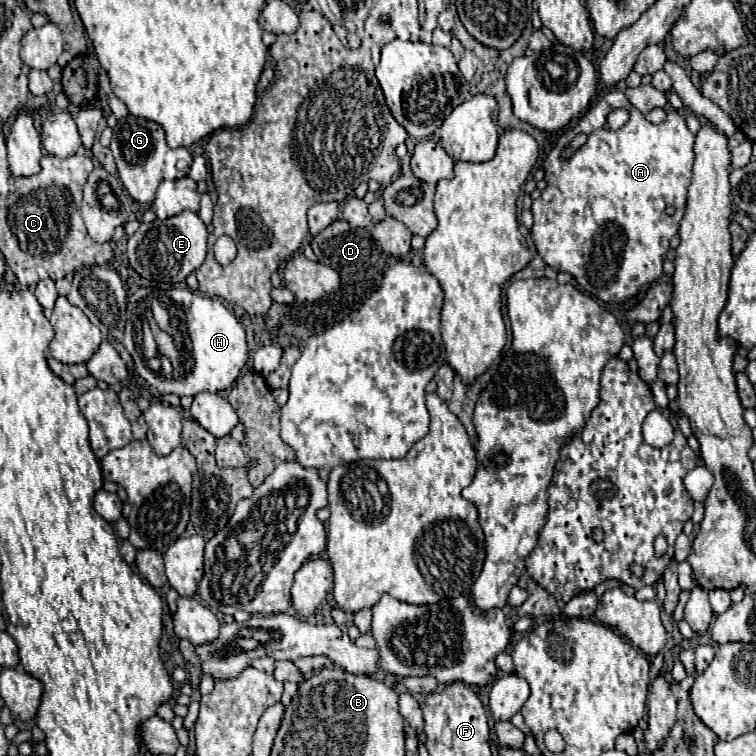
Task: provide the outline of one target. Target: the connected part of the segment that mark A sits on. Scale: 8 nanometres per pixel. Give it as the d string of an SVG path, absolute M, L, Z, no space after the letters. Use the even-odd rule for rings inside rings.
M611 88L609 94L589 108L577 126L559 136L557 144L543 162L547 188L537 200L533 200L531 206L535 220L531 236L543 262L555 272L569 272L583 292L599 298L605 304L623 304L627 298L637 296L643 286L657 282L663 276L663 262L669 250L669 240L677 234L685 212L687 186L691 182L691 168L695 160L693 142L695 136L687 130L685 120L677 110L671 108L661 124L651 124L635 106L631 106L619 88ZM617 108L625 108L629 112L629 122L615 132L607 128L607 116ZM579 132L587 134L587 142L567 162L563 162L563 146L569 144L571 138ZM667 204L675 206L673 216L665 214Z

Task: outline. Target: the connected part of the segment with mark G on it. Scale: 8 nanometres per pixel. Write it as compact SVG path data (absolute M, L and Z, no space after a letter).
M125 116L113 128L111 152L119 170L119 178L127 188L129 196L141 204L151 204L155 200L155 192L161 180L177 180L187 176L191 166L191 152L187 148L171 150L165 142L165 132L157 122Z

